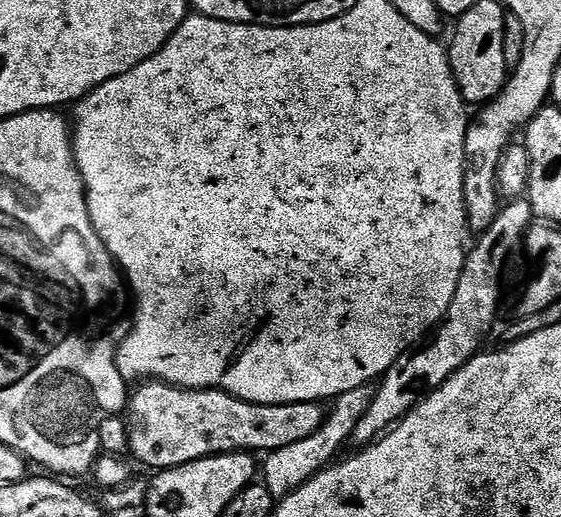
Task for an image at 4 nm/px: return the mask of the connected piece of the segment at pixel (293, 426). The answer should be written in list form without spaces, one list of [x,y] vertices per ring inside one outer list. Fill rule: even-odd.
[[[144,380],[137,386],[140,387],[131,391],[126,407],[128,449],[137,463],[140,461],[142,465],[149,466],[152,472],[178,468],[182,464],[212,458],[216,454],[259,452],[267,456],[273,450],[289,447],[298,440],[305,440],[306,436],[313,436],[326,415],[325,407],[318,402],[254,404],[235,398],[224,390],[183,390],[181,386],[171,386],[155,380]]]

